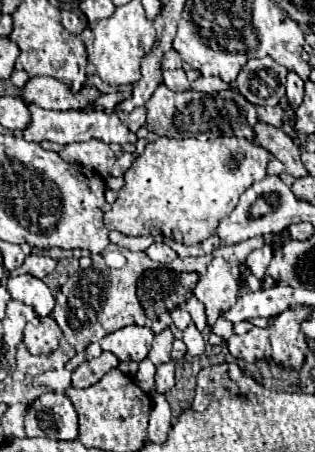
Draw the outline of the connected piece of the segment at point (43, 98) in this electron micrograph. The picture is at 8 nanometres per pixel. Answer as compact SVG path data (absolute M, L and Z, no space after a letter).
M30 78L20 88L20 98L26 104L36 104L46 110L76 110L86 108L100 94L96 88L82 88L82 92L70 92L64 84L58 84L54 78Z

